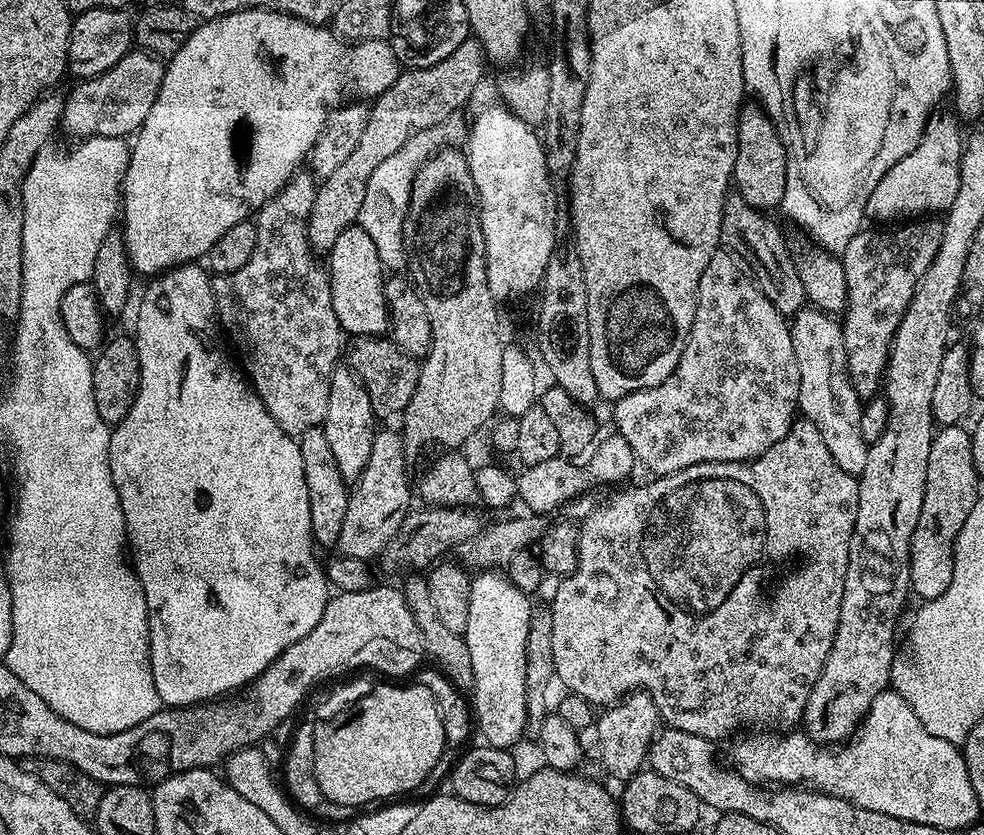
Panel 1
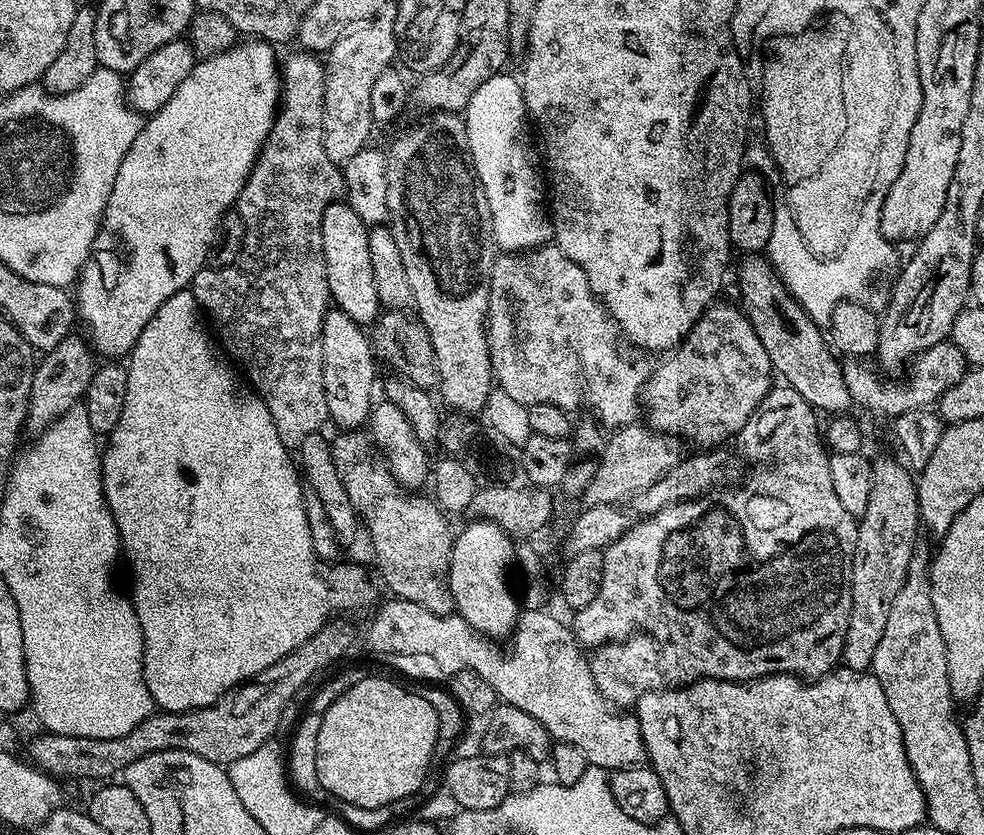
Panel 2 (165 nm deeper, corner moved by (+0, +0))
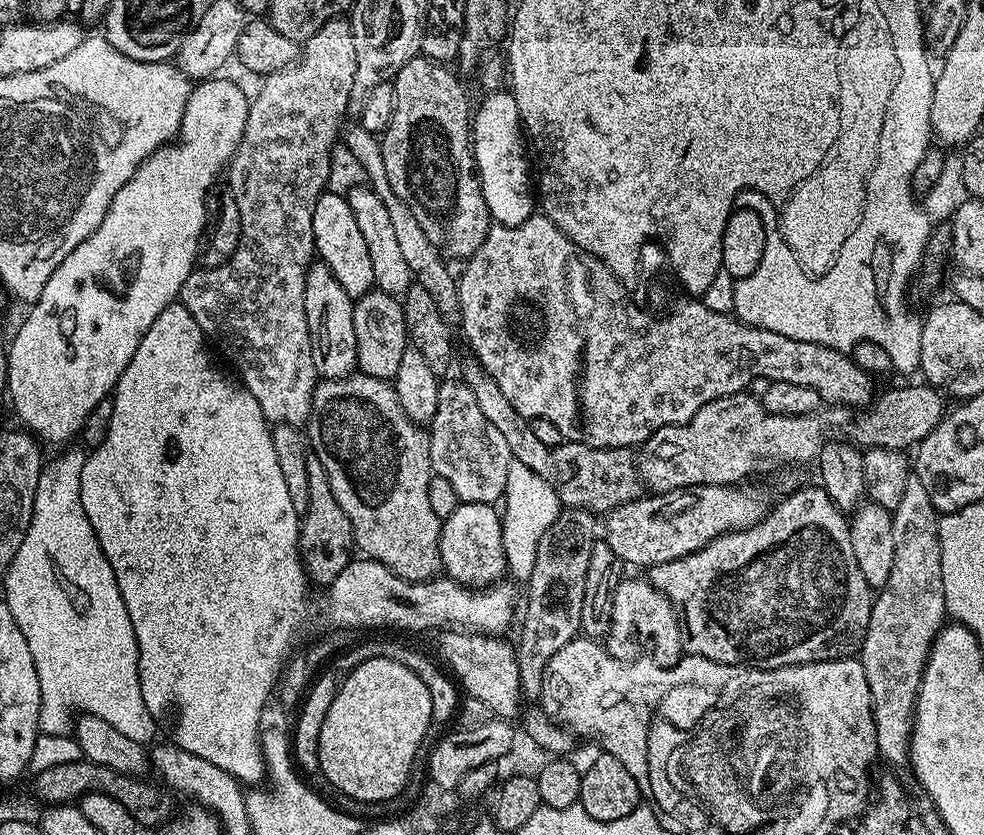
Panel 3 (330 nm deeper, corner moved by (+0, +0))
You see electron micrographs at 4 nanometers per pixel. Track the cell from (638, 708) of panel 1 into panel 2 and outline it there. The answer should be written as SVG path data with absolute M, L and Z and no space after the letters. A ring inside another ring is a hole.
M633 634L624 640L602 645L591 653L590 663L602 698L606 698L617 710L631 709L646 694L661 691L666 684L660 663L660 648L647 634Z

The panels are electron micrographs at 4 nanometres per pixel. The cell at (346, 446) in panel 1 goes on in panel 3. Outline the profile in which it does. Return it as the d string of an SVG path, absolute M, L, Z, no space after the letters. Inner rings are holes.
M313 262L306 274L306 322L310 330L310 342L314 354L317 377L337 380L353 375L356 367L357 340L354 338L354 298L342 290L338 278L330 274L330 266Z

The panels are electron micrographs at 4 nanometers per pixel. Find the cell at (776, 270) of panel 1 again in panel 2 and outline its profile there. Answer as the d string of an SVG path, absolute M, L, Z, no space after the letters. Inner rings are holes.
M748 254L741 260L744 260L740 264L742 308L754 326L754 334L758 334L758 342L762 342L766 354L770 354L775 375L784 376L783 383L798 390L798 394L821 413L847 413L854 403L844 381L844 369L821 325L815 324L810 314L806 314L804 307L792 297L768 259L760 254Z

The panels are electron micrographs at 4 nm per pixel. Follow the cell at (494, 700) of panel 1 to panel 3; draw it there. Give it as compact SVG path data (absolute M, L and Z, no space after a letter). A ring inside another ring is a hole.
M461 502L454 514L450 514L450 518L443 520L440 526L440 563L447 579L477 590L487 590L503 581L508 572L502 542L503 525L501 513L493 505Z

